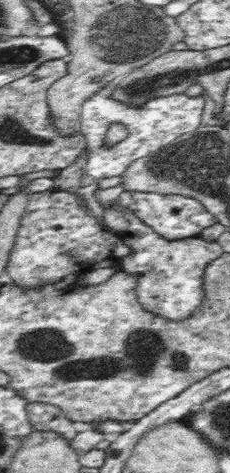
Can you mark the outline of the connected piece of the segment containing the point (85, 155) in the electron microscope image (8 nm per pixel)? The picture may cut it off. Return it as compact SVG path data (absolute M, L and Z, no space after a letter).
M84 147L82 153L80 153L70 165L66 165L62 171L56 173L54 183L56 183L56 191L76 195L78 201L80 201L80 207L84 207L84 211L90 213L88 203L84 201L82 195L78 195L78 189L80 189L80 187L86 187L86 185L90 183L90 179L88 179L88 171L86 171L88 161L90 161L90 149Z

